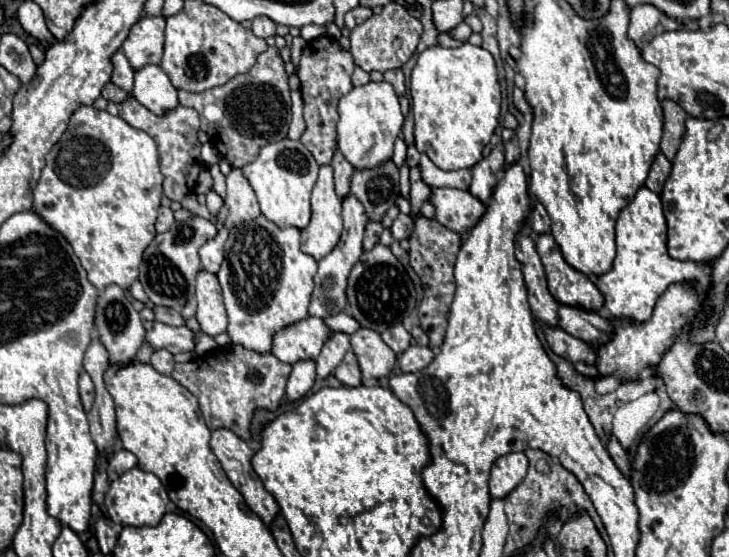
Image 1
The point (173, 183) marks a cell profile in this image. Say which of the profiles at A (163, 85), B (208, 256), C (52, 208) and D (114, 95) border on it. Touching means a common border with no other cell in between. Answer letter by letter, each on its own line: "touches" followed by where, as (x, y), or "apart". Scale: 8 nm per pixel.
A: touches (150, 110)
B: apart
C: touches (152, 141)
D: touches (119, 102)

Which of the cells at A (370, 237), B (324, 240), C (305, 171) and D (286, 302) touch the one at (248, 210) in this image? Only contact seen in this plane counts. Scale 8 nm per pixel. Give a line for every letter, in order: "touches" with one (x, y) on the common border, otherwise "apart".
A: apart
B: apart
C: touches (252, 189)
D: touches (245, 222)

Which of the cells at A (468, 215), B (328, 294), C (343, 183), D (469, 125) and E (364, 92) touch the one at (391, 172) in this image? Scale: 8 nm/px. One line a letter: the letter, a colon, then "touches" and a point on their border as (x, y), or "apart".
A: apart
B: touches (361, 204)
C: touches (350, 181)
D: apart
E: touches (372, 168)

